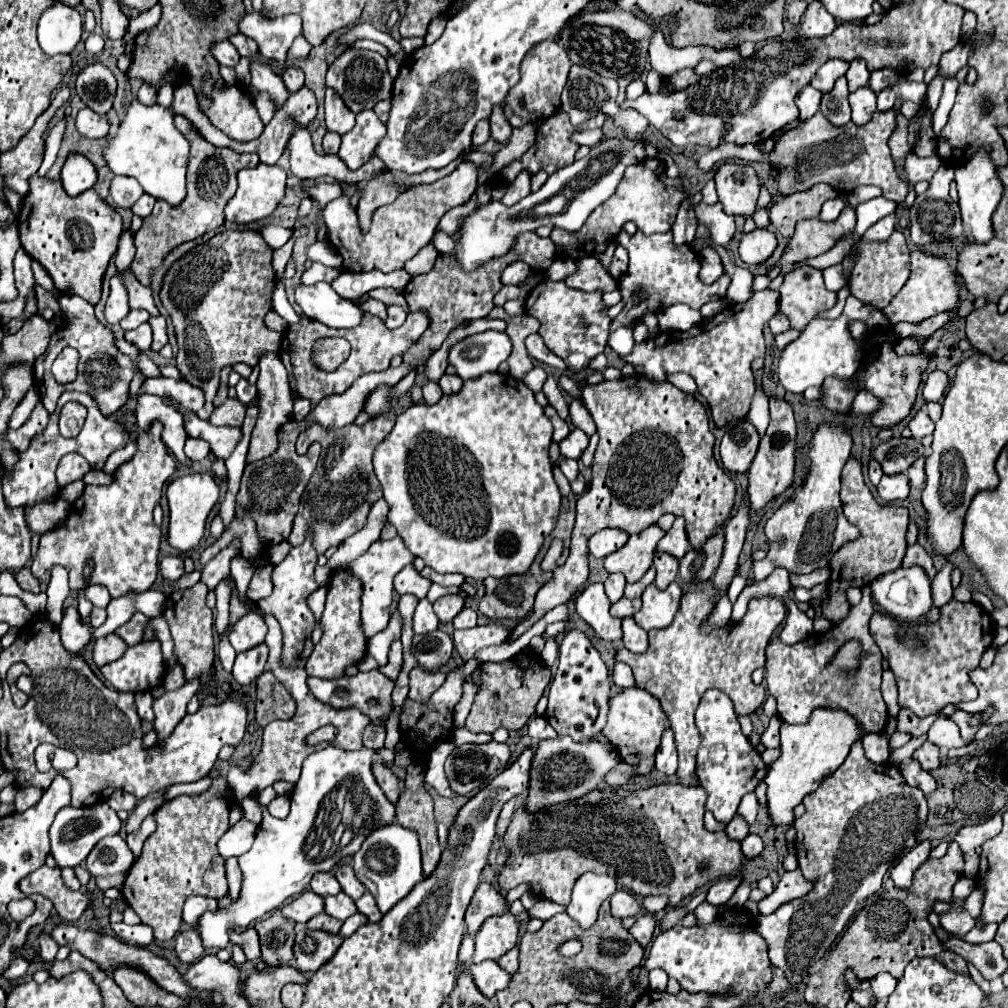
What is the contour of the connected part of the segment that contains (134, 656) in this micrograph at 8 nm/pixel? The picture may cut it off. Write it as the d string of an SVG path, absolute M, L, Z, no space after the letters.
M160 640L130 646L122 658L102 666L100 672L120 692L152 690L162 682L166 672Z

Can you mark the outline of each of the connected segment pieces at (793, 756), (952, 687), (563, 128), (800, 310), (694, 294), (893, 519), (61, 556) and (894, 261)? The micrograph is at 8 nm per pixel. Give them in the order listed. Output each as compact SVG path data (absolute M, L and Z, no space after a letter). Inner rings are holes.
M818 708L812 712L812 720L804 726L790 726L782 722L780 726L780 758L768 766L768 776L764 782L768 784L768 806L770 818L774 826L788 826L794 820L794 808L802 802L802 798L818 788L818 784L832 774L846 758L850 744L862 738L866 756L874 764L886 764L890 758L886 734L864 734L854 718L840 708Z
M952 600L940 610L940 622L922 624L918 628L918 632L924 632L924 640L928 640L928 648L924 648L924 652L912 652L912 648L904 648L904 644L898 640L898 624L890 616L876 612L870 620L876 644L880 644L882 656L886 656L890 670L896 676L898 704L914 712L918 718L938 714L950 704L976 700L978 690L970 680L970 672L980 666L980 658L992 646L996 634L996 624L992 622L990 614L976 602L964 604Z
M558 110L554 116L546 118L538 126L538 138L534 146L534 156L544 162L550 170L560 170L564 166L570 166L574 162L574 154L580 148L574 140L572 134L578 130L588 130L588 128L602 128L604 124L604 114L592 116L588 122L580 126L572 126L568 112Z
M802 264L800 268L796 268L788 276L784 276L784 284L780 286L780 312L790 320L790 326L796 328L796 330L804 330L806 324L818 312L832 308L836 304L836 300L838 300L838 294L824 288L822 272L818 268L806 266L806 264Z
M624 232L618 234L620 246L624 246L630 254L630 266L628 272L618 280L618 290L622 294L624 308L618 314L618 318L612 320L610 332L614 332L620 326L630 326L634 328L644 320L646 314L656 314L658 310L684 302L690 308L700 308L706 302L712 300L722 300L726 296L730 278L722 274L714 284L704 284L700 280L700 259L698 253L692 250L690 244L676 246L672 240L672 232L664 234L650 234L646 236L644 232L636 232L632 238Z
M848 458L842 470L842 490L840 500L844 508L844 516L850 524L858 526L860 536L844 544L830 560L830 580L826 584L828 596L820 602L822 616L840 622L848 616L852 604L848 602L846 590L856 586L866 586L874 578L888 574L902 566L902 558L906 552L906 530L908 530L908 508L894 504L878 504L862 478L862 462L860 458Z
M154 420L148 430L140 430L140 436L136 442L138 450L136 450L134 458L124 462L114 472L112 484L108 484L108 486L86 486L80 500L76 500L72 504L72 510L70 510L66 522L60 528L56 528L54 532L46 532L40 538L40 548L38 548L38 554L32 562L32 574L38 580L50 582L52 568L62 566L68 570L70 590L80 590L88 584L104 584L110 590L112 598L124 596L130 590L134 590L134 592L150 590L150 586L154 584L154 580L158 576L158 554L160 554L160 538L162 538L160 528L152 520L152 510L160 504L164 482L178 468L176 458L170 454L168 446L162 442L162 430L164 430L164 426L158 420ZM88 564L92 566L90 574L84 572Z
M896 230L896 234L892 234L890 240L886 242L868 242L868 244L856 242L856 246L860 246L860 258L850 276L850 292L864 304L882 310L902 290L902 286L910 276L910 250L906 246L906 238L902 232Z

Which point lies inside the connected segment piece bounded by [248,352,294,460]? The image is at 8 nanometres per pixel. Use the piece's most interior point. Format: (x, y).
(276, 398)

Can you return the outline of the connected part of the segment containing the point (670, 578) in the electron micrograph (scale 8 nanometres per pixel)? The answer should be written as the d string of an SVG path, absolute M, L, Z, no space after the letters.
M656 552L656 556L654 556L654 566L656 566L656 570L658 570L654 584L656 584L660 590L668 588L668 586L676 580L676 576L678 576L678 560L676 560L674 556Z

